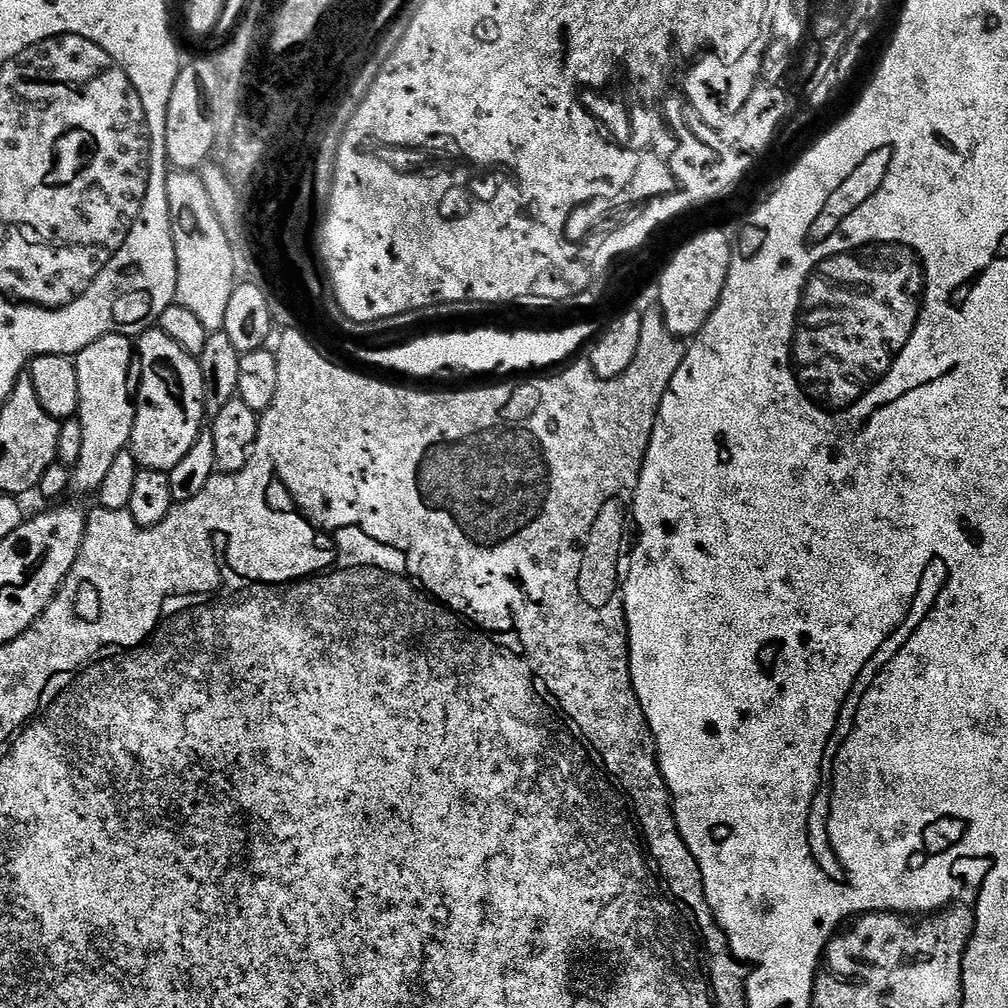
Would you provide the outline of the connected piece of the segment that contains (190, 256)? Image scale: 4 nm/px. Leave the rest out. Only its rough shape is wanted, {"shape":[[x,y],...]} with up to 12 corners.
{"shape":[[173,171],[175,303],[224,327],[234,255],[203,178]]}

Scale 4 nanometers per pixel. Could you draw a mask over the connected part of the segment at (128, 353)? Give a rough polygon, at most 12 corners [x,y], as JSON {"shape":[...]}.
{"shape":[[134,344],[76,357],[80,457],[71,491],[99,493],[136,421]]}

